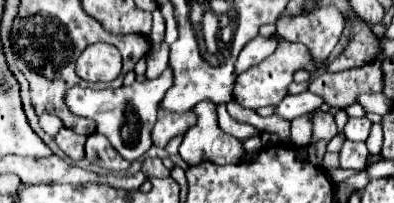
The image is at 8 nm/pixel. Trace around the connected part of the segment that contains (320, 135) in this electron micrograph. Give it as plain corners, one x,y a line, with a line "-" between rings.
312,112
312,140
310,144
316,144
318,140
330,142
336,136
336,122
330,112

